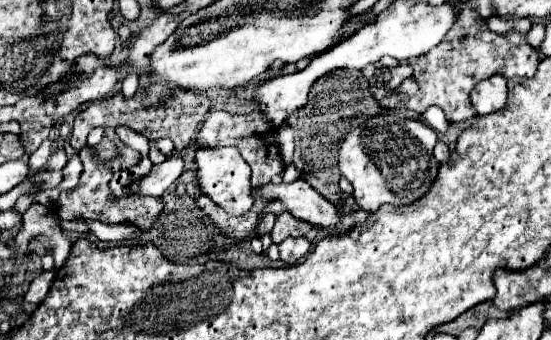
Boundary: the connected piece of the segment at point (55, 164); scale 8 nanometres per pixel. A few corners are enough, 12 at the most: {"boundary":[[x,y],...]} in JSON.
{"boundary":[[63,149],[51,155],[47,171],[61,171],[67,163]]}

